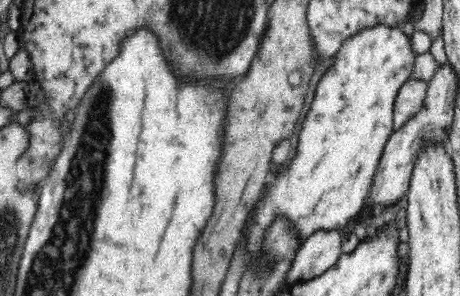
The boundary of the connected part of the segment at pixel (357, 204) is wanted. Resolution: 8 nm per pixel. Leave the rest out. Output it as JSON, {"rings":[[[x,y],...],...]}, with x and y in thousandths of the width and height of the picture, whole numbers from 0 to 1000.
{"rings":[[[824,84],[785,101],[743,145],[724,216],[685,297],[680,341],[654,416],[641,527],[596,564],[591,598],[578,608],[524,770],[515,834],[533,841],[533,861],[541,868],[533,916],[550,916],[554,943],[587,922],[600,889],[600,872],[591,878],[596,865],[587,865],[587,851],[578,845],[578,784],[598,747],[611,740],[628,753],[637,794],[650,807],[650,845],[657,818],[691,777],[737,780],[780,730],[780,713],[802,666],[802,628],[811,615],[841,470],[854,446],[854,365],[863,311],[891,270],[902,196],[891,162],[891,128],[861,88]]]}

